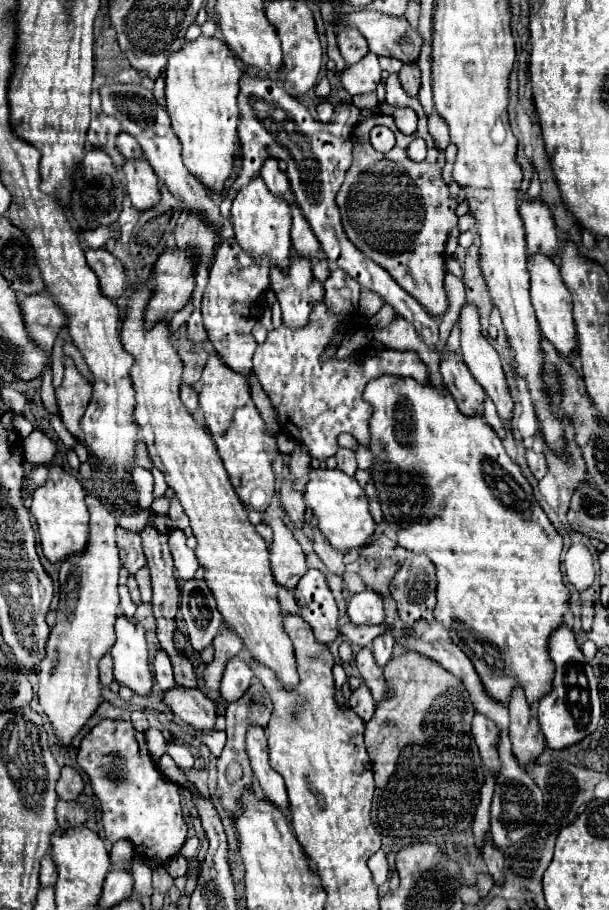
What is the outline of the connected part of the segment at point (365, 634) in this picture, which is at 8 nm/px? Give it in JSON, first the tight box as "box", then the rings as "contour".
{"box":[341,624,395,646],"contour":[[[345,624],[341,626],[341,636],[345,636],[345,640],[349,640],[351,644],[357,644],[357,646],[371,646],[373,638],[377,638],[379,634],[385,634],[385,632],[393,632],[395,626],[393,624],[377,624],[377,626],[357,626],[357,624]]]}

